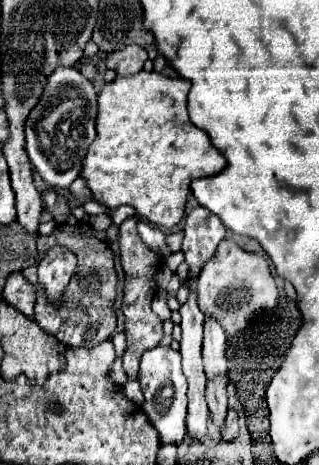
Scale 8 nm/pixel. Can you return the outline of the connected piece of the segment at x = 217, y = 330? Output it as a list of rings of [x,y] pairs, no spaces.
[[[210,318],[204,322],[204,346],[202,346],[204,370],[208,380],[218,376],[228,378],[228,360],[226,360],[226,336],[222,326]]]

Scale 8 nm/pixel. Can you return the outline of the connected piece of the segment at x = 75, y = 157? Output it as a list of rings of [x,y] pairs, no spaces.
[[[56,68],[46,82],[38,104],[26,118],[26,152],[38,174],[50,188],[68,188],[82,170],[82,160],[88,146],[96,138],[96,116],[98,116],[98,94],[92,82],[80,74],[78,68]]]

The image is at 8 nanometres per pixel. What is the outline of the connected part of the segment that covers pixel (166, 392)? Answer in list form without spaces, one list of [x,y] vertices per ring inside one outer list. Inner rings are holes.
[[[156,346],[146,350],[140,360],[138,382],[144,392],[142,412],[146,412],[150,424],[154,424],[162,444],[178,444],[186,434],[186,378],[180,366],[180,352],[168,346]]]

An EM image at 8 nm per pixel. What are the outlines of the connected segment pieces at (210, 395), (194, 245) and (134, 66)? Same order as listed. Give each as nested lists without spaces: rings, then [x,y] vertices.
[[[218,378],[214,382],[208,382],[206,386],[206,402],[212,416],[212,422],[218,430],[224,428],[224,418],[228,410],[228,398],[226,398],[226,380]]]
[[[198,206],[188,214],[184,234],[186,236],[182,242],[182,252],[190,266],[190,278],[196,278],[202,264],[206,264],[210,256],[214,256],[216,246],[226,234],[226,228],[218,216]]]
[[[126,46],[122,50],[110,52],[108,58],[106,58],[106,66],[110,70],[114,70],[116,74],[126,76],[126,74],[140,72],[146,58],[148,58],[148,54],[146,54],[146,50],[142,46]]]

